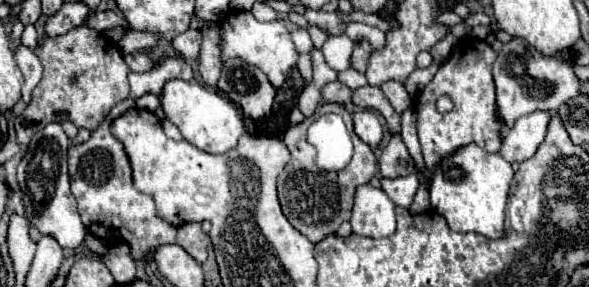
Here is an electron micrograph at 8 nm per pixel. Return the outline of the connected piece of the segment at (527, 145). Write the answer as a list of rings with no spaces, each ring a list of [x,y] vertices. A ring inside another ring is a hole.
[[[534,111],[530,115],[520,117],[514,123],[514,127],[510,127],[504,133],[502,149],[498,153],[510,163],[522,163],[530,159],[546,137],[548,121],[550,121],[548,111]]]

